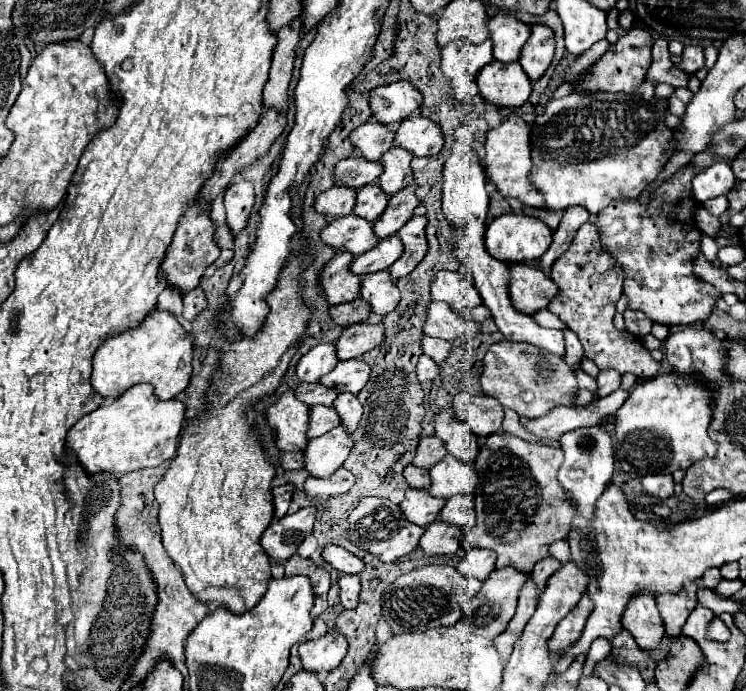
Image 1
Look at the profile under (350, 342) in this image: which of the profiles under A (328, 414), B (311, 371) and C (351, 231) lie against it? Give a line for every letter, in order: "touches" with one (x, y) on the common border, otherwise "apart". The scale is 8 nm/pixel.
A: apart
B: touches (335, 352)
C: apart

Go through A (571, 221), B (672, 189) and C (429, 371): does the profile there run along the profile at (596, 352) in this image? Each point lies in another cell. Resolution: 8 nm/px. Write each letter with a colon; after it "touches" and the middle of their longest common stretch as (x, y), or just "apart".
A: touches (569, 244)
B: touches (610, 254)
C: apart

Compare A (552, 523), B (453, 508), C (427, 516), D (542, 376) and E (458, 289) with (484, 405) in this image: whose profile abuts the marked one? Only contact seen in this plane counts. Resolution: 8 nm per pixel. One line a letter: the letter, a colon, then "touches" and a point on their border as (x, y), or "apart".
A: touches (491, 434)
B: apart
C: apart
D: touches (497, 399)
E: apart

